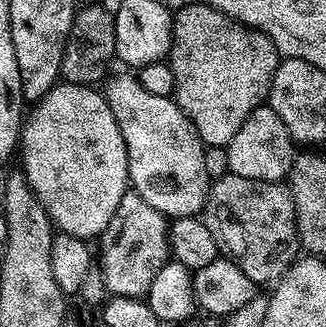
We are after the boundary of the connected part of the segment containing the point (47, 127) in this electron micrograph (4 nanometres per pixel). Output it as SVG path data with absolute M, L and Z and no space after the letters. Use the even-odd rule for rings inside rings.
M59 81L40 101L33 103L31 110L34 111L31 114L29 111L20 131L22 172L61 233L87 240L97 239L104 228L108 228L112 216L116 216L116 208L120 208L120 200L130 186L124 136L120 132L120 124L116 124L116 116L112 116L112 108L108 108L105 93L92 86Z

